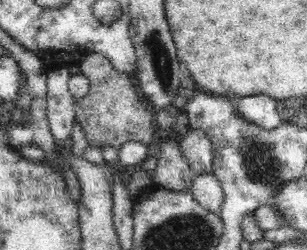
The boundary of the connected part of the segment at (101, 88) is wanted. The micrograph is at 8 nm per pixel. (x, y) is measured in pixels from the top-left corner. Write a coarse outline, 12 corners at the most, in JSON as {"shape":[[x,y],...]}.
{"shape":[[102,54],[79,64],[76,101],[88,144],[148,145],[152,114],[129,73]]}

